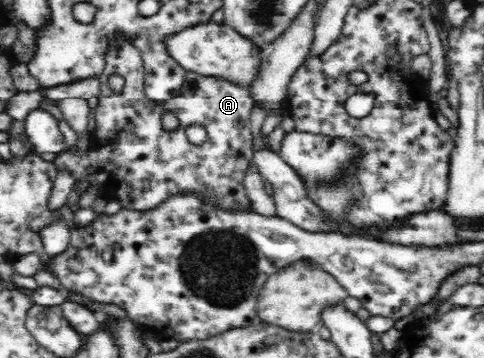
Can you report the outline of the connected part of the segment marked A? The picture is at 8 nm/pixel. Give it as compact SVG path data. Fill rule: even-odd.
M120 28L114 30L108 41L106 53L112 54L112 74L122 76L124 86L120 92L114 93L113 91L112 96L99 100L95 116L96 128L89 135L90 145L87 151L78 152L72 148L67 152L58 153L54 164L57 167L74 169L76 182L80 182L81 190L84 190L90 183L98 183L98 186L102 188L101 194L112 200L120 200L122 208L126 209L153 207L166 195L180 189L198 189L206 197L222 205L249 208L243 180L253 158L253 141L251 140L253 104L246 86L218 75L186 71L179 95L162 103L156 103L145 95L141 49L133 44L128 33ZM167 110L176 114L180 121L180 126L171 132L164 130L162 126L161 116ZM191 125L202 125L208 132L208 139L202 144L190 143L184 133L185 129Z

